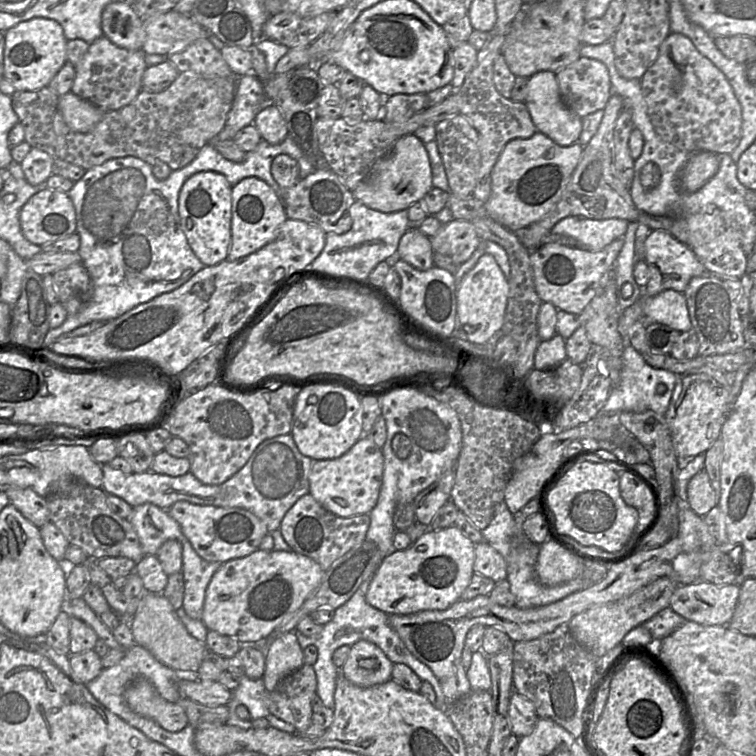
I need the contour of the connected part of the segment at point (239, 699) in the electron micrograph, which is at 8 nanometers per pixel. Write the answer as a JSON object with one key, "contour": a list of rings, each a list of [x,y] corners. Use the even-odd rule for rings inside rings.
{"contour":[[[245,675],[241,676],[239,686],[232,691],[231,699],[226,705],[229,710],[226,724],[242,729],[250,729],[253,727],[253,721],[259,718],[266,718],[270,727],[290,734],[297,733],[295,726],[270,713],[267,706],[267,695],[268,691],[265,688],[263,678],[253,680]],[[239,705],[248,708],[250,713],[248,720],[243,720],[236,715],[236,708]]]}

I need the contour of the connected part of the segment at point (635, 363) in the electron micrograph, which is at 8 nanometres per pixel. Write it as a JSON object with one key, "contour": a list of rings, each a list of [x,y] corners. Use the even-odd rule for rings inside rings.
{"contour":[[[629,344],[622,353],[620,380],[611,389],[609,397],[601,410],[601,415],[618,415],[620,412],[641,413],[648,410],[665,415],[677,380],[678,377],[675,373],[663,368],[653,368],[647,364],[642,354]],[[659,384],[665,384],[667,387],[663,394],[659,394],[656,391]]]}

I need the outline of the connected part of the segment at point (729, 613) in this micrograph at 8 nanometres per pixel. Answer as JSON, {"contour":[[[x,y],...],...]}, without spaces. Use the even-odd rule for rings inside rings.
{"contour":[[[698,581],[678,586],[669,607],[687,621],[726,626],[734,614],[739,594],[740,586],[737,584],[716,585]]]}

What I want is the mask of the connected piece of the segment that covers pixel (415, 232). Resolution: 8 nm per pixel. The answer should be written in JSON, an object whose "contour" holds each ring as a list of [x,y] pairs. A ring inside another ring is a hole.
{"contour":[[[414,224],[401,237],[396,253],[418,270],[426,271],[434,266],[431,239]]]}

